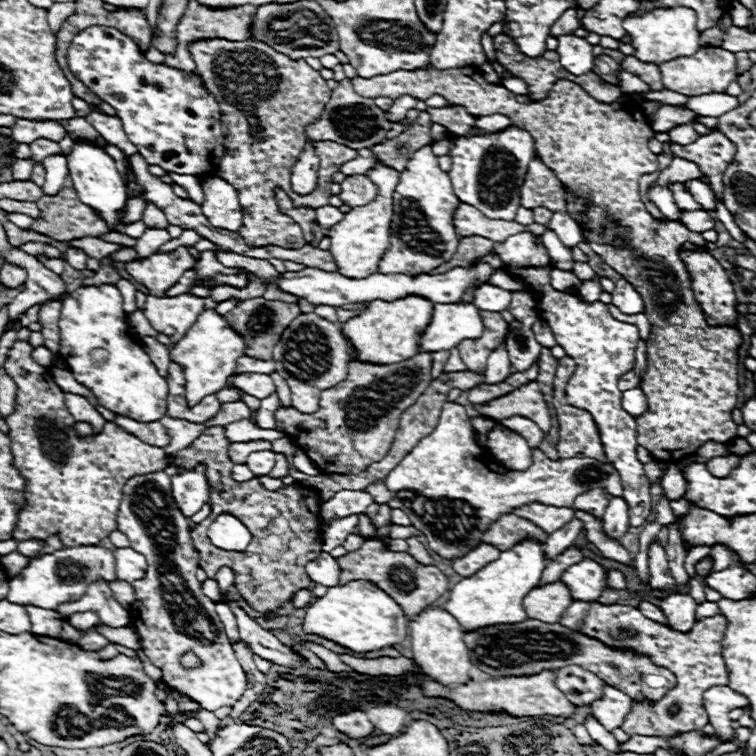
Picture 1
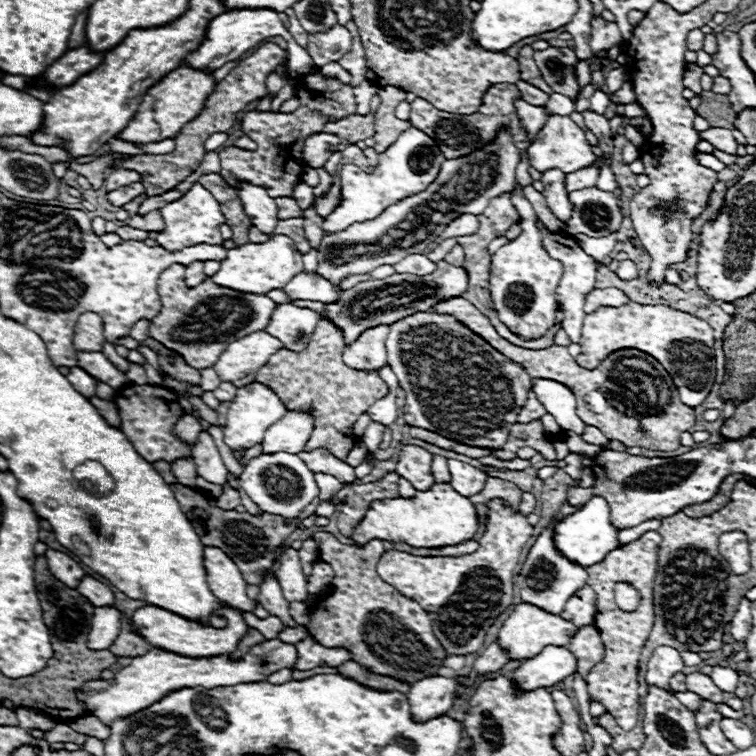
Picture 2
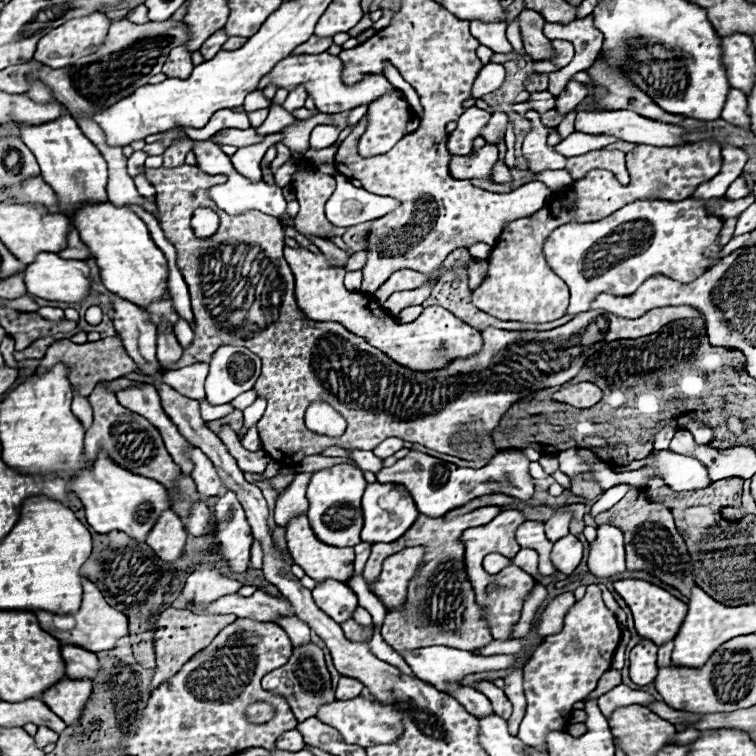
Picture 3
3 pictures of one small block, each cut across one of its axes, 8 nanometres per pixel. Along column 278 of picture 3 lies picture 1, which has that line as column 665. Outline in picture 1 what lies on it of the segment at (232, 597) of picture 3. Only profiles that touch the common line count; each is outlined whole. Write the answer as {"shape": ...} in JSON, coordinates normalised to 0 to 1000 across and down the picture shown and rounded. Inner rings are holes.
{"shape":[[[886,786],[873,796],[873,807],[884,817],[889,833],[913,836],[921,825],[921,796],[910,786]]]}

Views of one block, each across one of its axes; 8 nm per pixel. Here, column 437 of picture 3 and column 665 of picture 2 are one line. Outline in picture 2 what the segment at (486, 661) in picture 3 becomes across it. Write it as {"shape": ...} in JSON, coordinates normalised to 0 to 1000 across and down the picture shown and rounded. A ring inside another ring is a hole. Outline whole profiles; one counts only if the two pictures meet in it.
{"shape":[[[870,854],[857,873],[857,886],[854,886],[854,902],[865,907],[878,907],[884,910],[884,899],[902,889],[905,876],[899,870],[899,862],[886,857],[886,854]]]}

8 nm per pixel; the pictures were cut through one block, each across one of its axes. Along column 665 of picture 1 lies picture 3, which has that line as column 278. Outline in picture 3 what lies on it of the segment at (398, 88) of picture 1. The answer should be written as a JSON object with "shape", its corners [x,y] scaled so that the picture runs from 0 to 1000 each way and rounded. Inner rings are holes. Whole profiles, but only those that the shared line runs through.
{"shape":[[[233,220],[233,222],[196,222],[193,225],[193,235],[206,246],[206,270],[209,270],[209,294],[214,299],[214,304],[220,307],[222,317],[233,325],[235,331],[235,354],[251,381],[251,392],[254,392],[254,410],[257,410],[257,450],[251,458],[243,460],[241,474],[235,476],[235,484],[249,484],[257,479],[278,479],[280,466],[294,458],[294,455],[307,455],[307,458],[325,458],[328,463],[336,463],[336,468],[341,468],[347,474],[347,495],[344,503],[336,508],[336,516],[341,519],[341,524],[349,524],[354,529],[352,545],[349,550],[341,556],[341,571],[344,579],[349,585],[349,598],[362,608],[362,598],[368,603],[368,611],[376,616],[386,616],[394,614],[399,606],[413,603],[413,601],[423,601],[437,590],[450,590],[450,593],[460,593],[460,595],[495,595],[508,579],[524,577],[532,579],[537,585],[548,585],[548,587],[558,587],[563,593],[579,595],[585,601],[595,601],[611,608],[643,608],[648,611],[661,593],[653,590],[653,582],[646,582],[651,577],[651,569],[659,566],[661,553],[672,545],[672,540],[717,516],[717,513],[730,513],[730,511],[743,511],[749,505],[754,505],[772,484],[775,474],[780,474],[780,468],[786,468],[786,463],[794,463],[796,458],[812,452],[812,450],[825,450],[825,447],[847,447],[847,444],[857,444],[870,439],[876,431],[881,431],[881,426],[892,426],[892,423],[902,423],[902,421],[929,421],[929,415],[913,405],[881,405],[881,407],[865,407],[860,413],[854,413],[852,418],[841,421],[841,423],[828,423],[828,421],[817,421],[812,415],[804,415],[802,410],[778,410],[775,415],[765,415],[759,418],[751,429],[730,434],[730,437],[661,437],[661,434],[640,434],[638,437],[638,447],[640,447],[640,458],[632,468],[622,471],[622,474],[606,474],[601,479],[593,479],[587,487],[579,489],[569,489],[569,492],[550,492],[550,489],[537,489],[534,484],[526,484],[526,479],[516,476],[511,468],[505,468],[500,460],[489,458],[481,447],[463,442],[452,429],[447,426],[413,426],[402,418],[402,413],[392,405],[392,394],[389,394],[389,376],[386,376],[386,360],[381,347],[373,339],[373,328],[377,327],[377,304],[370,296],[368,288],[347,283],[347,280],[325,280],[317,286],[302,286],[299,280],[288,278],[286,270],[275,262],[275,249],[291,241],[299,241],[300,233],[296,230],[278,231],[267,225],[262,225],[259,220]],[[259,275],[278,275],[291,286],[291,299],[288,307],[280,315],[262,315],[251,299],[254,283]],[[294,323],[333,323],[333,325],[344,325],[349,331],[349,336],[354,339],[354,349],[349,349],[347,357],[347,368],[339,376],[339,392],[336,399],[325,407],[310,407],[304,413],[291,413],[291,415],[280,415],[280,410],[272,407],[272,392],[267,384],[267,339],[270,336],[280,336],[283,328],[294,325]],[[360,384],[370,386],[370,392],[365,392],[365,402],[360,399]],[[325,437],[333,439],[331,450],[323,450],[315,444],[315,439]],[[418,529],[429,529],[431,534],[437,534],[439,540],[444,540],[460,558],[458,571],[450,579],[437,579],[429,574],[418,574],[410,571],[402,561],[402,545],[405,540],[418,532]]]}

